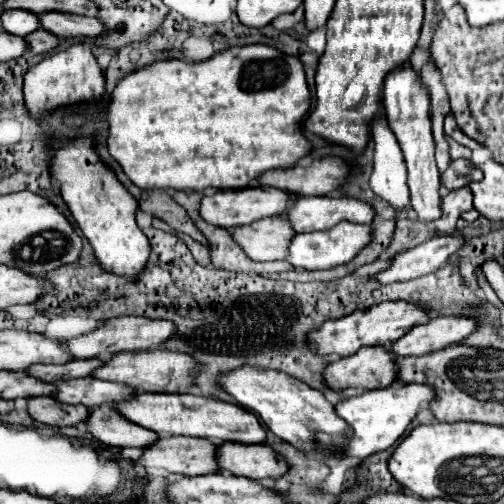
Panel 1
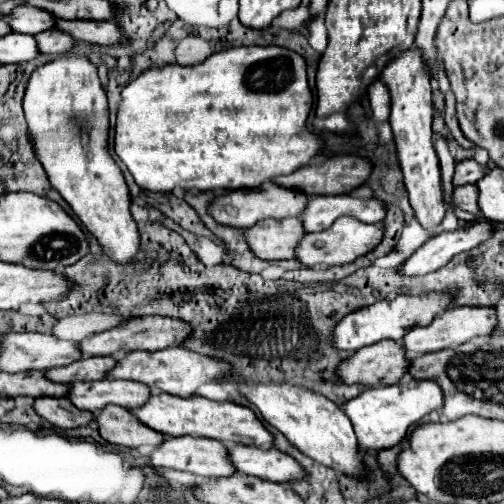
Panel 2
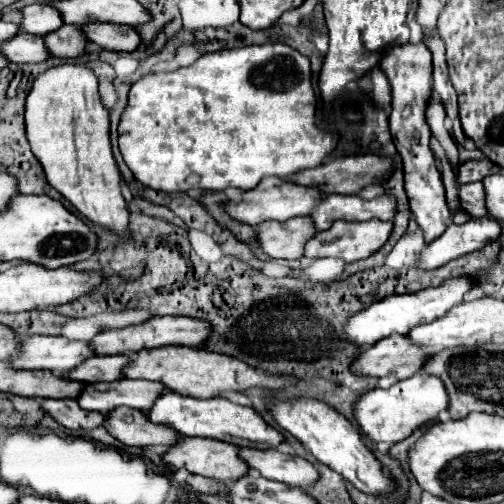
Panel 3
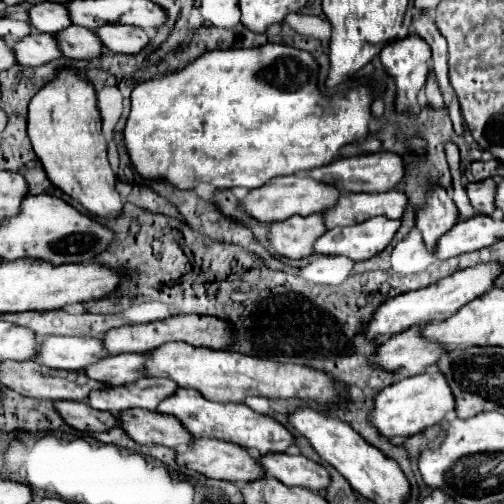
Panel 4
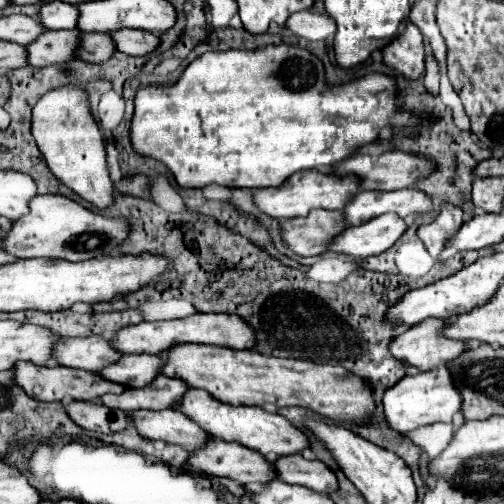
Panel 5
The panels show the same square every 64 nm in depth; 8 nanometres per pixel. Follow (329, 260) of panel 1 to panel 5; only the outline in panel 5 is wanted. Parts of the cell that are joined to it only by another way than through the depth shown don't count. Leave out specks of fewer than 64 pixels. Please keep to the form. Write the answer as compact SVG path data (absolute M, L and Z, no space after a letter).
M382 214L366 224L344 228L340 234L336 234L334 242L328 244L328 250L364 260L388 250L406 228L408 224L400 216Z

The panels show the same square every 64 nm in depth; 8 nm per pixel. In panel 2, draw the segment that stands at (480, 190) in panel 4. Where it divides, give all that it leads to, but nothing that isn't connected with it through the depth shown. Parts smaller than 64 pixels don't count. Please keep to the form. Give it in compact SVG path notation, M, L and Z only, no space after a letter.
M468 184L468 186L458 186L458 188L454 188L454 192L452 192L450 204L456 206L456 208L460 208L460 210L478 210L476 198L478 198L476 186L472 186L472 184Z

